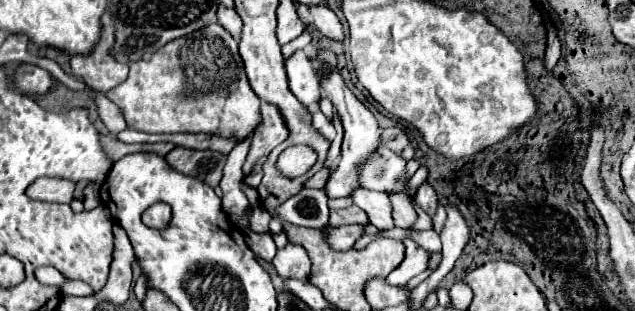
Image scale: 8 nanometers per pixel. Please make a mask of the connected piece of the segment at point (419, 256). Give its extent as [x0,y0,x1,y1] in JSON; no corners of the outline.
[388,237,430,285]

